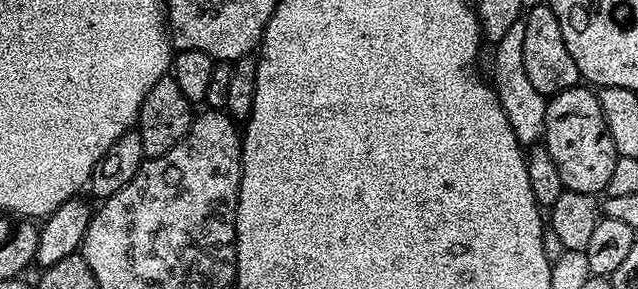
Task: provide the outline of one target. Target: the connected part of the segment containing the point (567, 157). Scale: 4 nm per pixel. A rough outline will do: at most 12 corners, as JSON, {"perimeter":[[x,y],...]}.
{"perimeter":[[597,92],[547,100],[563,190],[598,195],[619,156]]}

